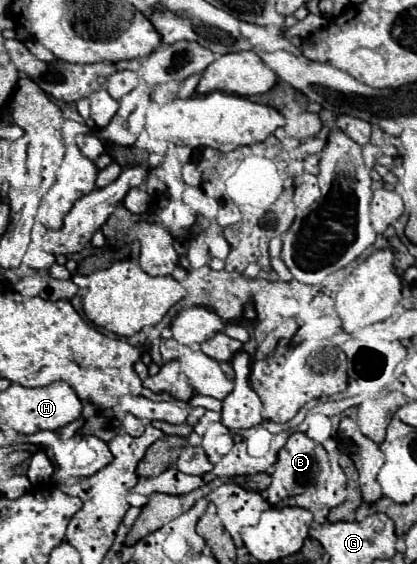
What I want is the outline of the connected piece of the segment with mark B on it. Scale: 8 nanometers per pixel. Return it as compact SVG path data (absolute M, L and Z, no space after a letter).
M292 433L286 441L286 445L278 451L278 459L276 459L276 465L274 465L274 471L272 471L272 483L270 487L266 489L266 501L270 505L278 505L282 499L286 497L294 497L294 495L300 495L304 493L308 487L316 485L316 479L318 475L322 473L322 467L326 465L328 469L328 455L326 455L326 449L308 439L304 433Z

